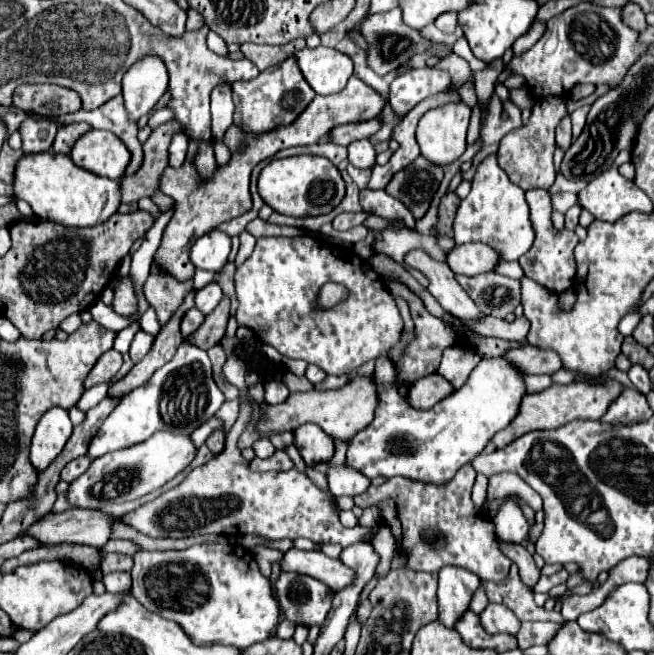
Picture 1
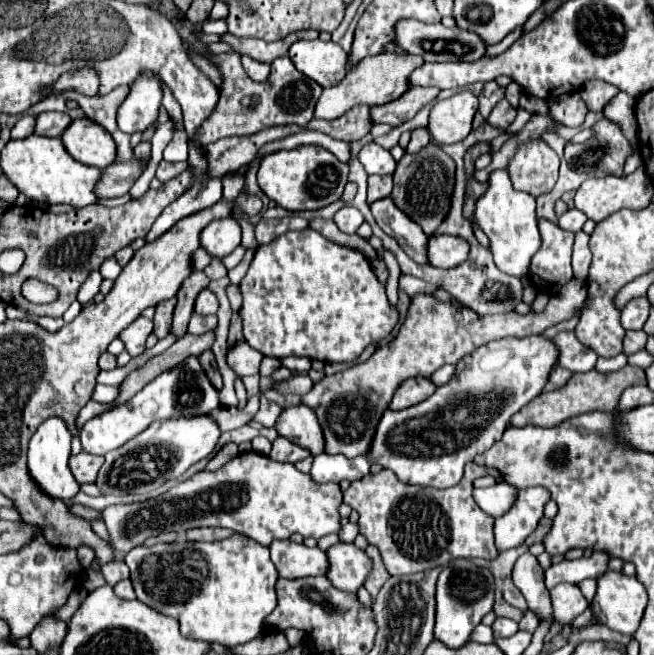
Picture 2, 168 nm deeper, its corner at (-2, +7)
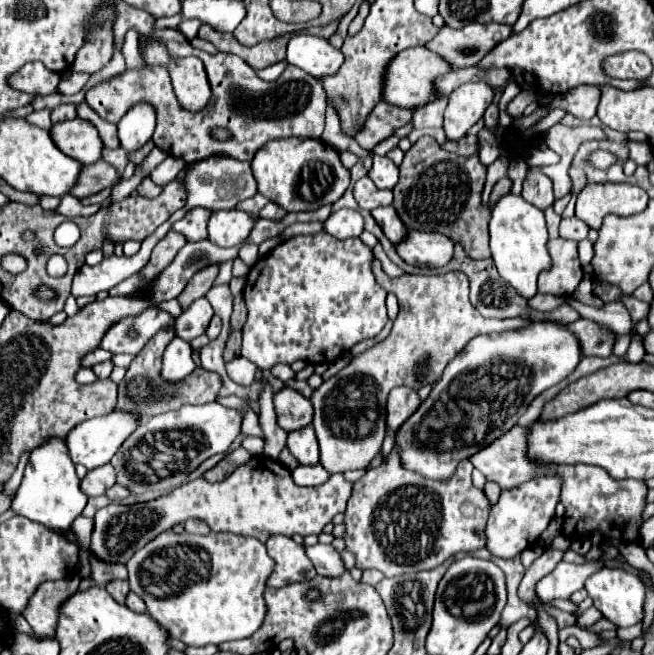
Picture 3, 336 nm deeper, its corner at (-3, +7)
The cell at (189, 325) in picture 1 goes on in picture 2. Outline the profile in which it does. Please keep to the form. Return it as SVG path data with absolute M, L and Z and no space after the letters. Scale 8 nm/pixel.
M192 314L190 324L188 324L188 332L190 334L204 334L208 330L216 328L216 316L196 316Z

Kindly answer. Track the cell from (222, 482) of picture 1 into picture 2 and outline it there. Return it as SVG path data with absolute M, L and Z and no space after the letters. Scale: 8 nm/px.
M258 452L238 454L218 472L200 470L192 478L170 488L166 494L126 506L102 510L108 526L114 554L122 558L146 538L162 532L188 532L190 528L230 528L268 546L272 540L286 540L294 532L312 538L340 532L340 514L336 496L342 496L338 484L314 484L310 474L296 470L294 464L274 462Z

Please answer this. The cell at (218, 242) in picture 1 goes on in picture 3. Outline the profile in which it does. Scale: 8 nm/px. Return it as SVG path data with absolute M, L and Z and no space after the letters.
M219 210L211 212L209 218L209 240L217 246L229 248L241 244L253 230L257 218L241 210Z

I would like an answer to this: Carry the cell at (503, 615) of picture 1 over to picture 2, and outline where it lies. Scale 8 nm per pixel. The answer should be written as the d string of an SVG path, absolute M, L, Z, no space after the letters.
M496 618L492 624L492 632L494 632L494 638L514 636L518 632L518 622L514 622L512 618Z

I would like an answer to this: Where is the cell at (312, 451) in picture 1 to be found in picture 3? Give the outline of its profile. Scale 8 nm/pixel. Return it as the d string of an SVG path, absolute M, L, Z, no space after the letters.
M285 386L281 388L275 396L275 412L277 412L277 422L283 430L299 430L313 420L313 406L309 398L299 394L297 390Z

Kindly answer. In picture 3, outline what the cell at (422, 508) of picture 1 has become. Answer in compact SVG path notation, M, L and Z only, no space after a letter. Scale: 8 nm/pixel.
M393 448L381 466L371 468L355 482L345 512L345 548L355 556L359 570L375 568L385 576L415 574L443 564L453 554L485 546L489 500L471 484L473 464L461 460L451 480L435 482L407 472L399 464L399 448Z

